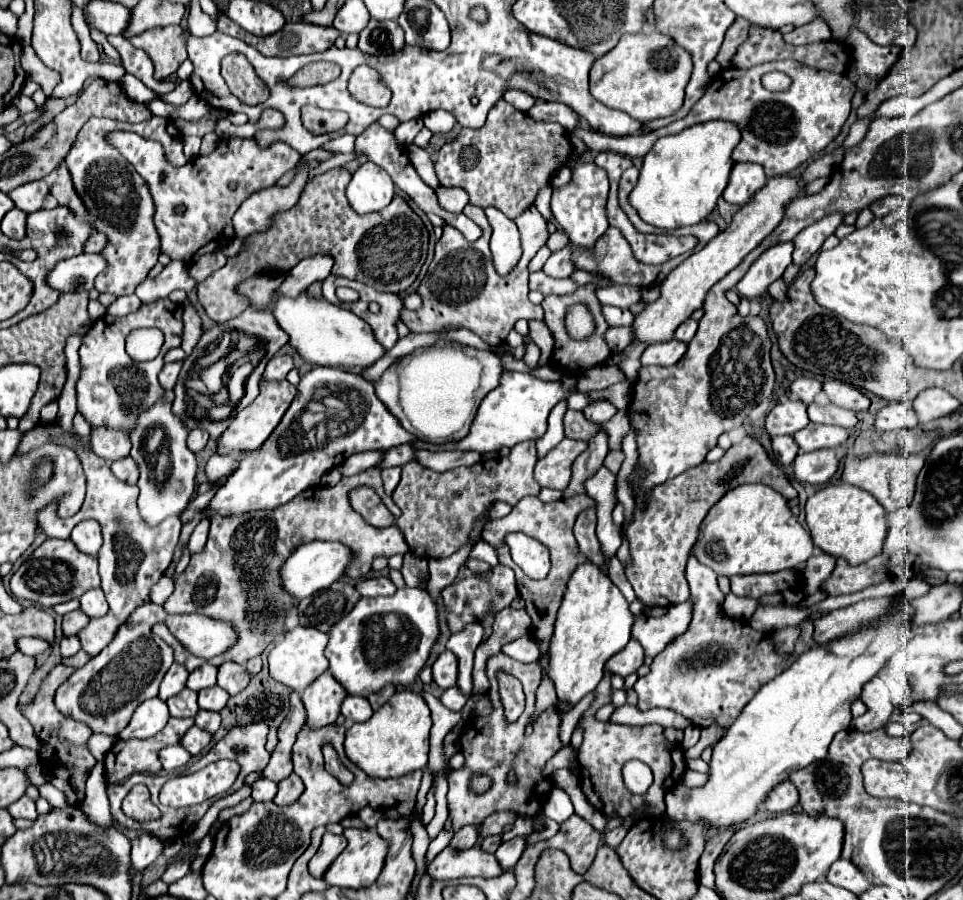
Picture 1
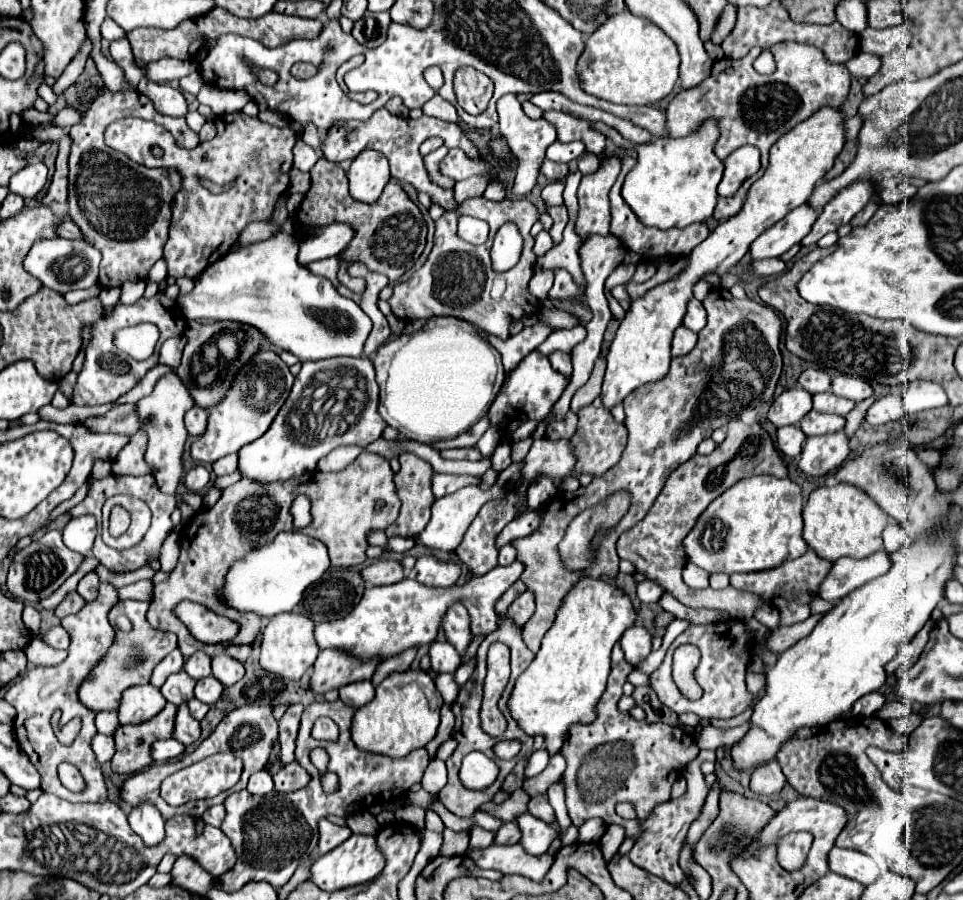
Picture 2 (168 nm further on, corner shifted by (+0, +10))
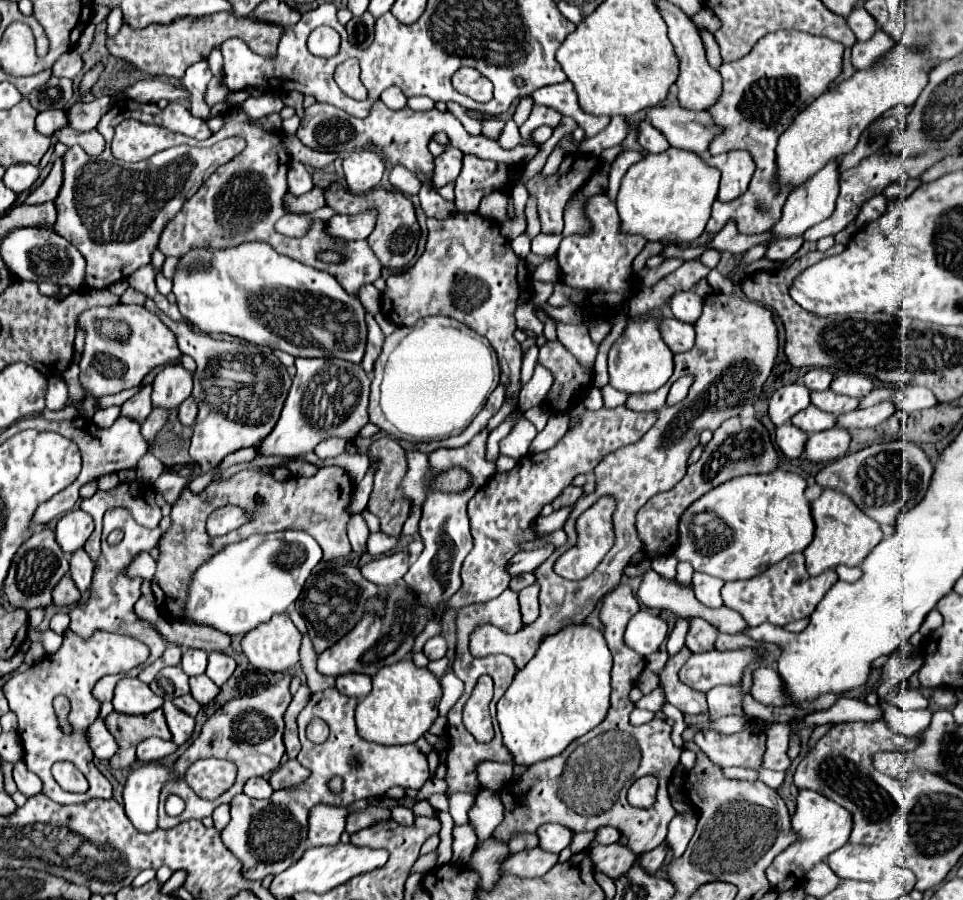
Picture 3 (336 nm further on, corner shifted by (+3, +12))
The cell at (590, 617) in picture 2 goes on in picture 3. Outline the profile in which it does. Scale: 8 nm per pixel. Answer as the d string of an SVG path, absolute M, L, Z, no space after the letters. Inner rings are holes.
M586 622L570 624L560 632L546 636L538 646L534 658L516 672L510 688L498 700L498 722L504 736L506 748L514 756L514 764L532 766L538 760L546 760L562 752L572 740L584 736L592 728L596 728L608 712L610 706L610 670L612 670L612 654L602 636L600 628L594 628Z

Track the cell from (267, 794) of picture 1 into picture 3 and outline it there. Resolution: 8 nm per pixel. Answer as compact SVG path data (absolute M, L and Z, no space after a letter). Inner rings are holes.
M250 778L244 786L244 794L250 798L270 798L272 792L274 790L266 778Z

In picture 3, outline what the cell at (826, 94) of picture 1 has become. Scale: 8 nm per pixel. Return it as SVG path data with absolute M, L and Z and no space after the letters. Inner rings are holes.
M778 30L760 38L754 48L740 60L720 66L722 94L706 110L714 124L722 130L712 138L708 154L716 156L730 150L748 150L754 156L756 172L752 176L748 190L732 200L712 204L712 216L706 224L708 234L716 234L730 218L736 220L738 232L742 234L762 234L770 230L770 224L778 220L786 196L776 196L770 186L774 176L774 148L780 134L792 124L792 120L820 94L824 94L830 84L842 74L842 44L826 40L822 36L810 36L798 30Z

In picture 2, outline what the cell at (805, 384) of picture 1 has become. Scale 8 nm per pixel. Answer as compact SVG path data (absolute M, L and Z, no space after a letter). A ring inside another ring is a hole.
M809 368L801 374L799 384L809 392L809 394L819 394L819 392L827 392L831 388L831 376L823 370L815 370Z

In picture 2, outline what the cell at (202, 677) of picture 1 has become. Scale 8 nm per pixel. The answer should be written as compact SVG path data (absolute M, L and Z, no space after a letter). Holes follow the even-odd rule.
M197 652L197 654L193 654L189 660L185 660L183 670L185 670L191 678L195 678L195 680L205 678L205 676L211 674L211 658L209 658L207 654Z

